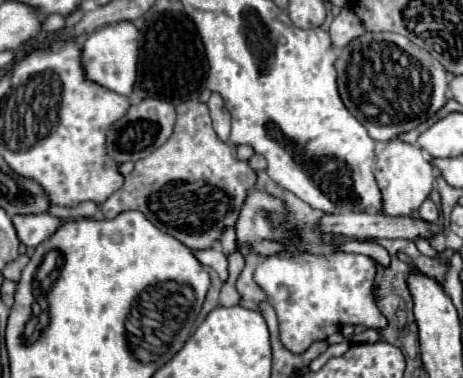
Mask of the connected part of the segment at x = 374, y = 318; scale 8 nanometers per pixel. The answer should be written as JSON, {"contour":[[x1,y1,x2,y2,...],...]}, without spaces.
{"contour":[[304,252,292,260,278,256,266,258,256,268,254,278,278,314,282,344,290,352,302,354,312,342,326,340,344,324,366,328,386,326,372,294,374,274,376,262,362,254,336,252,334,256,314,256]]}

